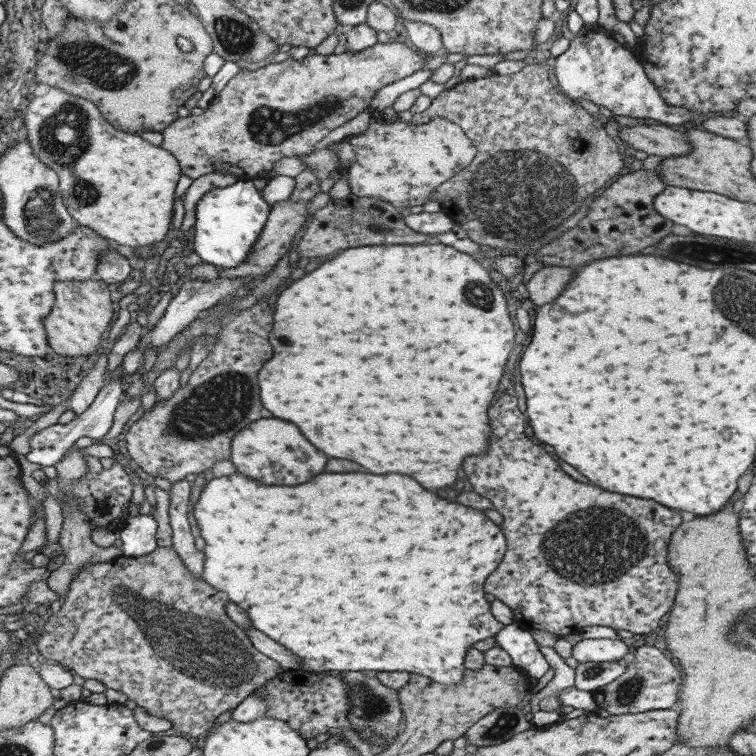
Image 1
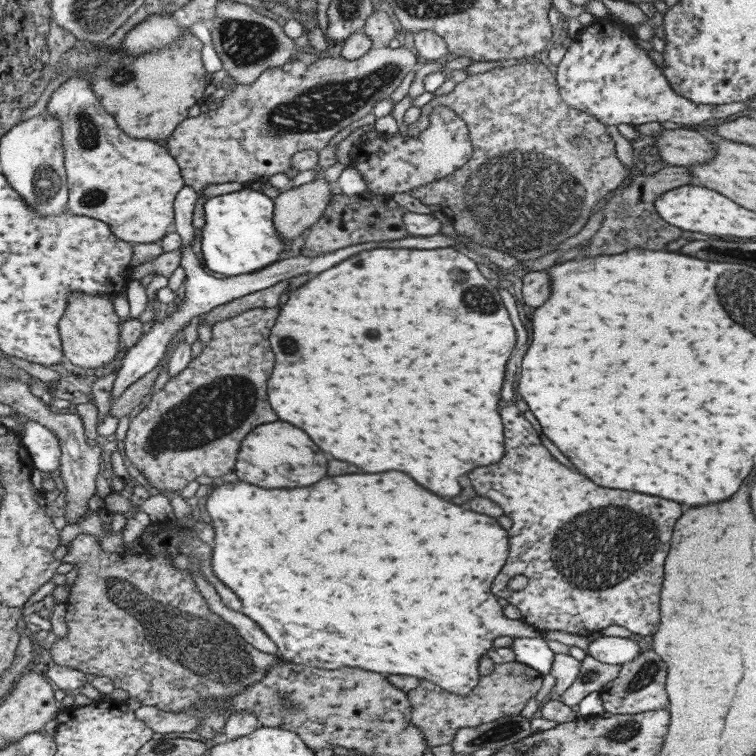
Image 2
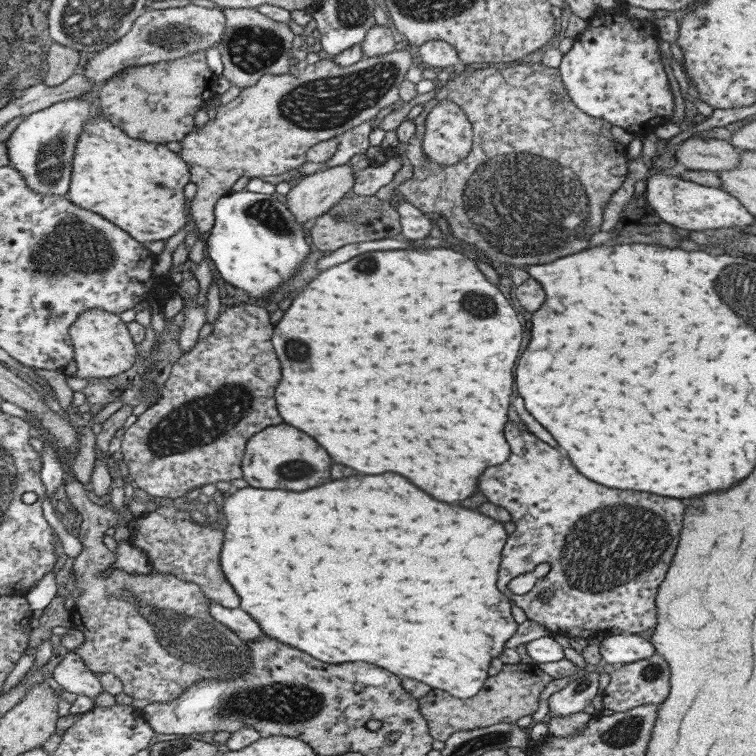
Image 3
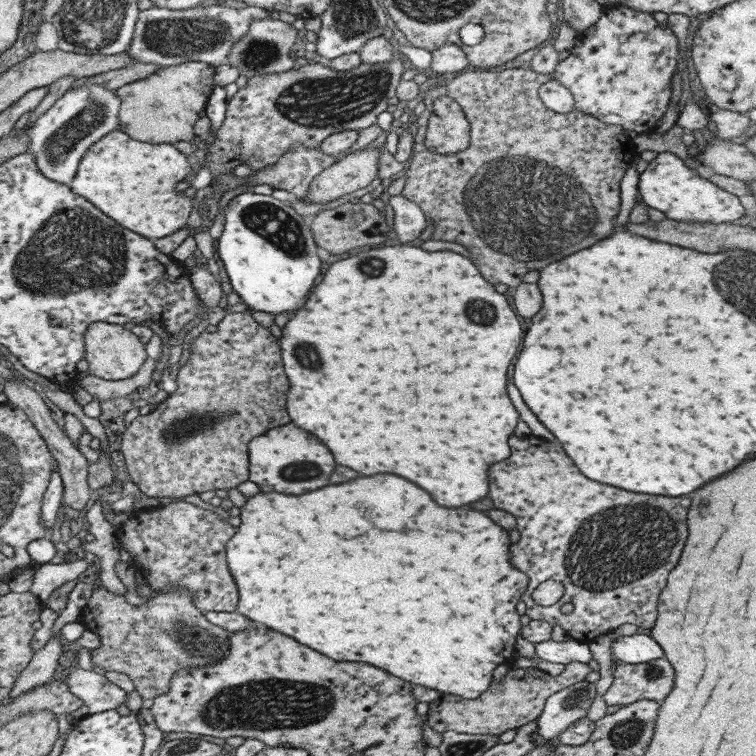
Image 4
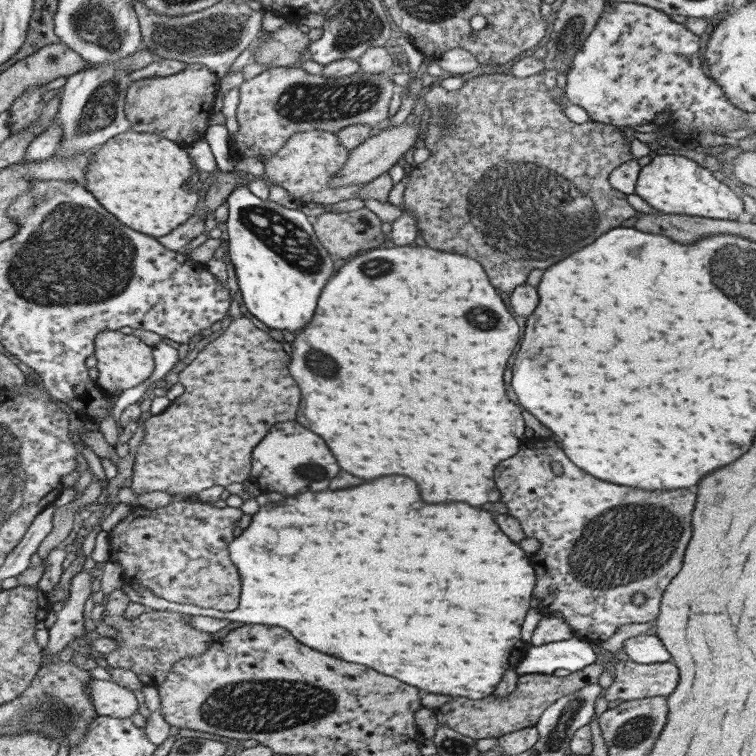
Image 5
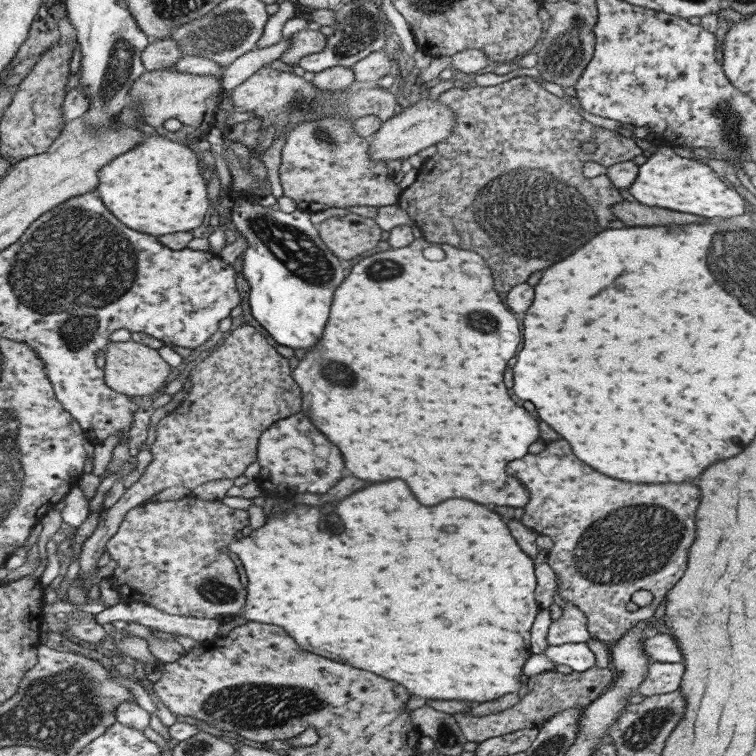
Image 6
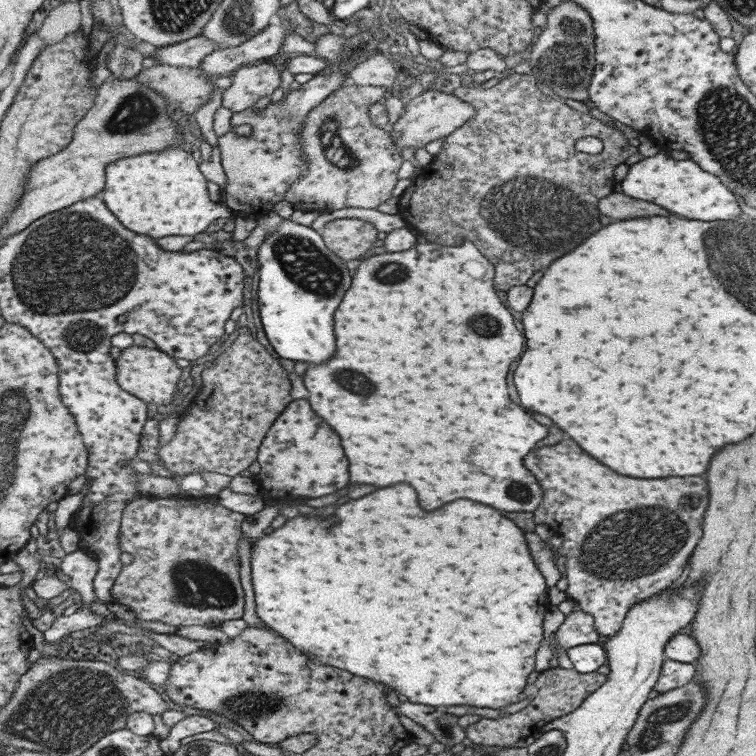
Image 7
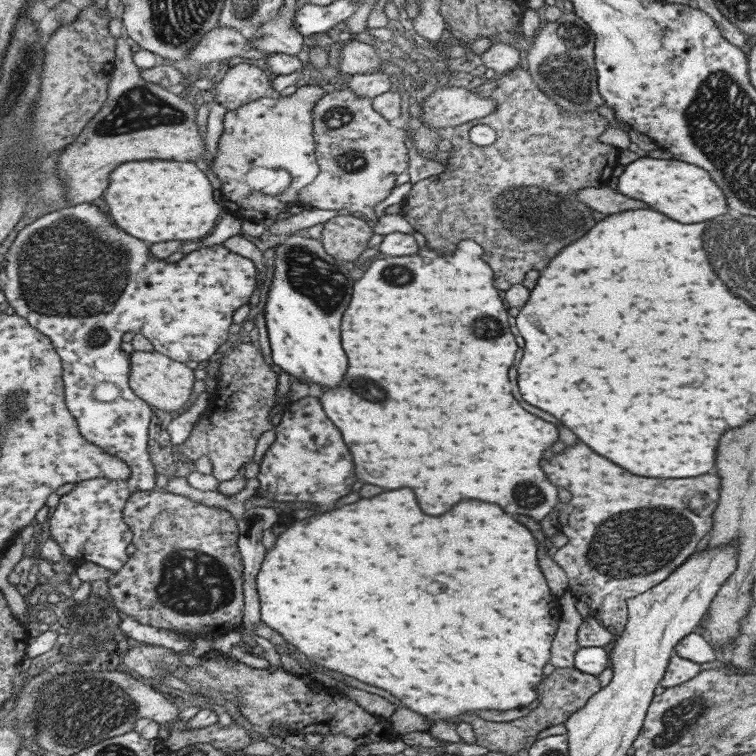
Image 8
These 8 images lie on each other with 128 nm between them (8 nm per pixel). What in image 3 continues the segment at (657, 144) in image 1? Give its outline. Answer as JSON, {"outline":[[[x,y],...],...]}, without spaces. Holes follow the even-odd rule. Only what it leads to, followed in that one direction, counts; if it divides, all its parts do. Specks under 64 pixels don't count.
{"outline":[[[688,137],[673,152],[677,163],[689,170],[717,171],[731,170],[740,158],[739,150],[731,146],[727,140],[713,137]]]}

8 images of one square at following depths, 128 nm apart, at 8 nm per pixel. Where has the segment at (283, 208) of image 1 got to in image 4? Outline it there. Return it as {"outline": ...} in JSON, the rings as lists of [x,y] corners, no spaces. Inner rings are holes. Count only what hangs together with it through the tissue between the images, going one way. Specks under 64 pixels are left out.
{"outline":[[[384,145],[339,157],[315,176],[307,188],[307,196],[301,200],[323,204],[365,188],[377,177],[377,151],[382,148]]]}

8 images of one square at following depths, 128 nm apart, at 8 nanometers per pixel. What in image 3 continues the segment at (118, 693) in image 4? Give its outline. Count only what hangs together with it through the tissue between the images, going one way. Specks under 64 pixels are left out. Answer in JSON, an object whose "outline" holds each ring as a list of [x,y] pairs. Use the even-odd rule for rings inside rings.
{"outline":[[[67,651],[63,660],[53,668],[52,684],[65,692],[89,699],[105,692],[101,689],[101,682],[94,673],[85,667],[81,658]]]}

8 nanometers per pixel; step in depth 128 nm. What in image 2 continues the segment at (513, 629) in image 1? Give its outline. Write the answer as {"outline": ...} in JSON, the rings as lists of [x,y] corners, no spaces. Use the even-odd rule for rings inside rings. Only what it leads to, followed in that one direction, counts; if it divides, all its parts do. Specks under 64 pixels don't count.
{"outline":[[[541,636],[513,637],[510,648],[516,662],[533,668],[542,676],[549,673],[554,653],[547,647]]]}

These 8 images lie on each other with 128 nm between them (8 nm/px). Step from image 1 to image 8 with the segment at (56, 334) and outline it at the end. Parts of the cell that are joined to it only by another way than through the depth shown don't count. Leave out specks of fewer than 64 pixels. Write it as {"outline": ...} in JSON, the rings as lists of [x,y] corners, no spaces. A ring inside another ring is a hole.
{"outline":[[[131,351],[128,355],[130,362],[128,387],[150,407],[165,412],[175,412],[175,410],[181,410],[189,402],[189,394],[192,392],[191,385],[195,379],[193,370],[185,366],[185,363],[175,362],[155,351]]]}

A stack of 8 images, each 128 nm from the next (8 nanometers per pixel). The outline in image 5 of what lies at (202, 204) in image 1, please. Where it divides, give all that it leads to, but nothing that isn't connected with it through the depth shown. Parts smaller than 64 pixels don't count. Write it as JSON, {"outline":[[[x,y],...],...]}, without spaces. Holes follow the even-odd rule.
{"outline":[[[246,187],[233,189],[225,203],[227,219],[223,223],[222,230],[227,236],[227,256],[233,265],[238,290],[247,312],[268,328],[295,333],[301,331],[313,316],[315,302],[323,284],[333,274],[329,254],[317,241],[311,220],[297,209],[289,210],[275,202],[260,200]]]}

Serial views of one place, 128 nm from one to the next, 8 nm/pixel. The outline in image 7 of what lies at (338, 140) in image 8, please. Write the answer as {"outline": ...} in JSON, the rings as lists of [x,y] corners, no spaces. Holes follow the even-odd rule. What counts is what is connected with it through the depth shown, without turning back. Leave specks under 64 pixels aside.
{"outline":[[[350,83],[344,84],[335,92],[311,108],[303,117],[300,132],[303,159],[306,160],[307,172],[291,184],[285,192],[284,200],[290,202],[294,211],[329,212],[353,209],[376,209],[379,204],[389,200],[396,184],[397,170],[401,159],[401,148],[395,146],[386,128],[379,128],[370,123],[368,108],[382,98],[385,87],[370,88]]]}

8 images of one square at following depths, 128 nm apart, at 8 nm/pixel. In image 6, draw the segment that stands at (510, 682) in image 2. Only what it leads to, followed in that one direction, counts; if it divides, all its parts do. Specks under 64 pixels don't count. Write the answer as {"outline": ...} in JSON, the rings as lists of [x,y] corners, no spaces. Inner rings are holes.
{"outline":[[[595,665],[587,668],[584,672],[572,671],[570,674],[544,671],[529,677],[525,684],[529,692],[520,696],[513,706],[490,715],[473,716],[466,711],[453,713],[452,717],[455,718],[457,727],[459,727],[467,742],[479,743],[488,738],[511,734],[511,732],[517,730],[539,727],[545,720],[549,720],[548,718],[551,715],[566,708],[583,708],[599,697],[611,680],[612,673],[609,668],[597,668]]]}

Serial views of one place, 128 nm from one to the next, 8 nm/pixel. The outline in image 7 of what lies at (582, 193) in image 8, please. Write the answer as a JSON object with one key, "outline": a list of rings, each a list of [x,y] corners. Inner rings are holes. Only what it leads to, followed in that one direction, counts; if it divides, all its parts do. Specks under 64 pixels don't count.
{"outline":[[[612,191],[603,198],[598,198],[596,207],[599,208],[600,214],[615,218],[615,220],[629,220],[635,216],[667,216],[669,212],[643,200],[629,198],[623,193]]]}

